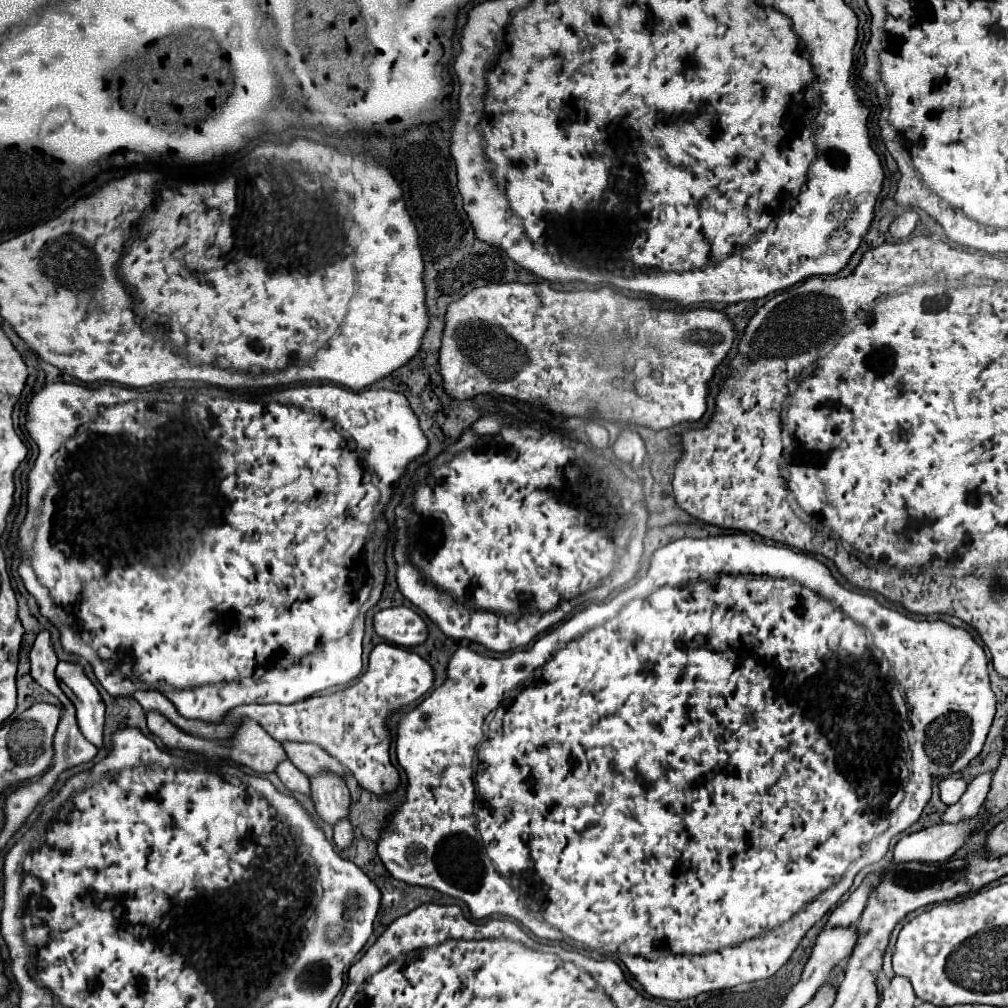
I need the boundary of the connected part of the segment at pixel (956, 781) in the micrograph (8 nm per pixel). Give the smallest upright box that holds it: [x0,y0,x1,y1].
[939,777,967,805]

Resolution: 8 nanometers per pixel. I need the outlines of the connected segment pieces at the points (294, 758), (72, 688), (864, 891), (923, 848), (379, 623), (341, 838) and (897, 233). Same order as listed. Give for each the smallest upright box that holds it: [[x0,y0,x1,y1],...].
[[281,741,345,777],[57,661,103,745],[823,875,879,929],[893,811,987,863],[373,607,427,647],[333,819,353,849],[891,209,919,239]]

